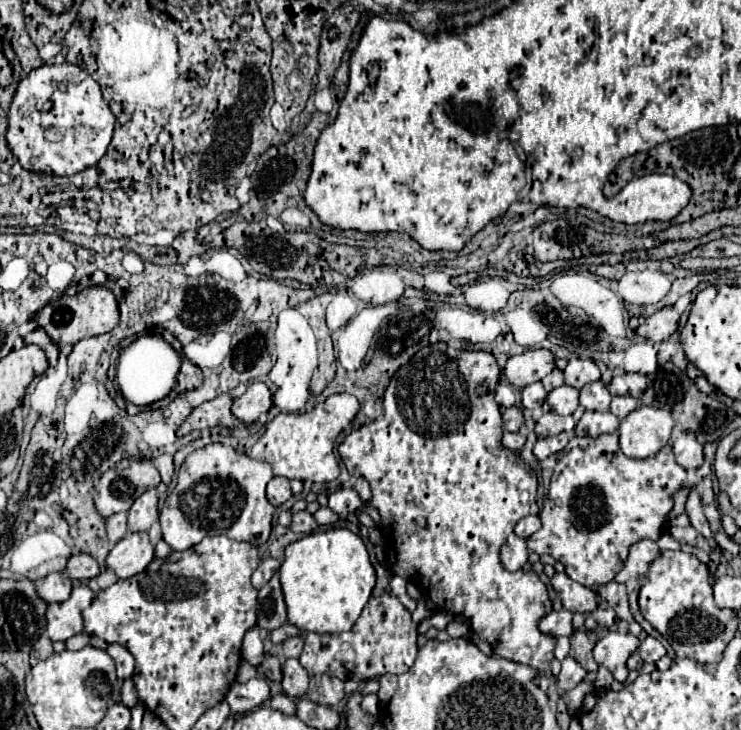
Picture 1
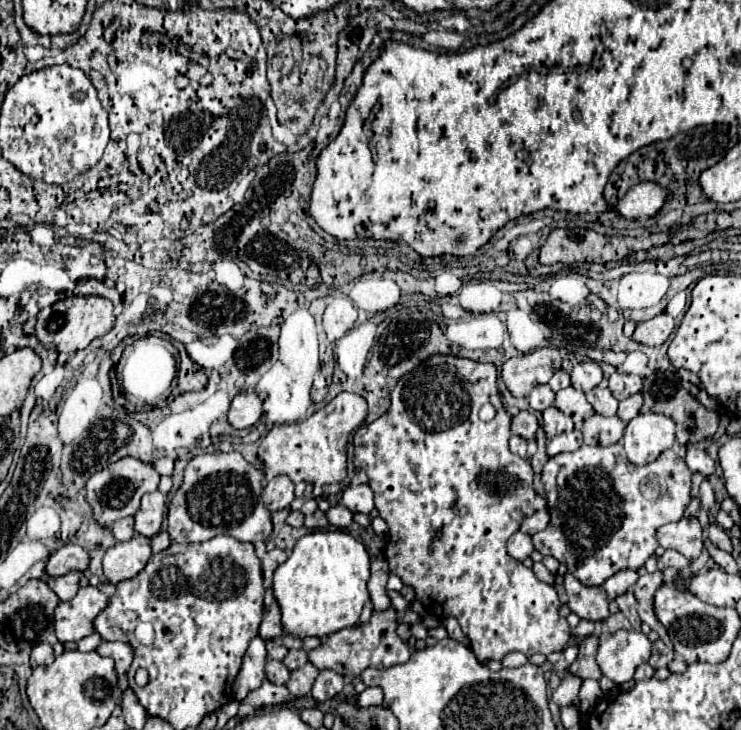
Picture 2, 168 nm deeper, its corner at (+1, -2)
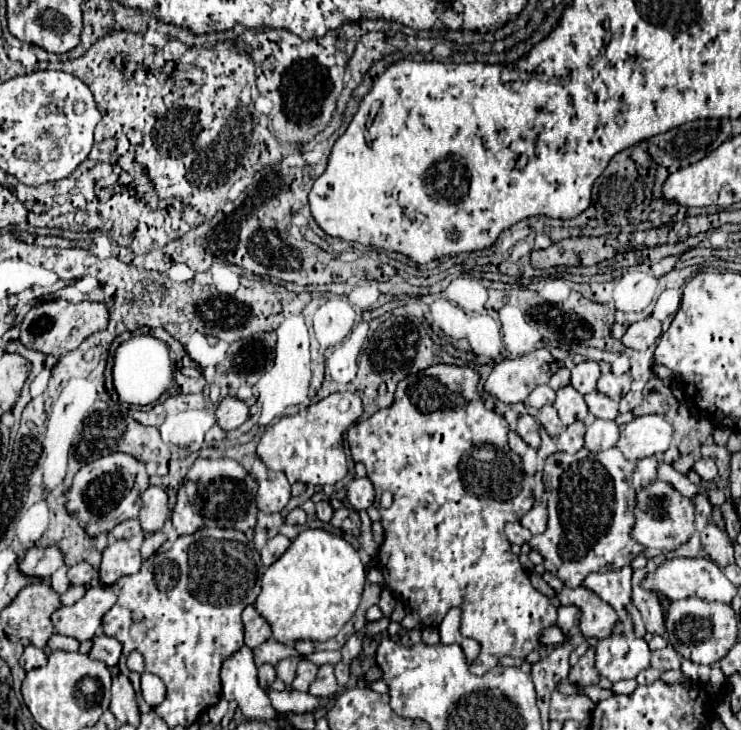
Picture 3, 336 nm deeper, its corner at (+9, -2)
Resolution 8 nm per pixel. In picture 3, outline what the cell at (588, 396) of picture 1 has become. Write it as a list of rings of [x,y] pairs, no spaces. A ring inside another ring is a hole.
[[[592,391],[588,395],[584,395],[586,405],[590,409],[590,413],[598,419],[614,419],[618,415],[618,403],[606,395],[602,395],[600,391]]]

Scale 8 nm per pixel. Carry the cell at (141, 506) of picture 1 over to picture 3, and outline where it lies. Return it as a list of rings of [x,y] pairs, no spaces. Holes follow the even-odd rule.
[[[148,487],[142,495],[142,507],[140,507],[140,525],[144,533],[160,531],[166,517],[168,517],[168,497],[164,487]]]

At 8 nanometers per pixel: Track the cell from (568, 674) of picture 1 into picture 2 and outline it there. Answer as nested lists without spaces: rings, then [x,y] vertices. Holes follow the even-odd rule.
[[[572,675],[572,677],[564,677],[560,687],[554,691],[552,699],[558,707],[568,707],[568,705],[574,705],[574,707],[580,707],[580,699],[578,699],[578,691],[580,691],[580,685],[582,685],[582,679]]]

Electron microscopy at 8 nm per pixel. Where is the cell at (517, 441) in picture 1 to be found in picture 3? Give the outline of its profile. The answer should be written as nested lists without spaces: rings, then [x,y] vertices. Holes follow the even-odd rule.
[[[514,431],[508,433],[508,443],[510,443],[510,449],[512,449],[516,455],[524,455],[526,449],[528,449],[528,445],[522,441],[522,437],[520,437],[518,433],[514,433]]]

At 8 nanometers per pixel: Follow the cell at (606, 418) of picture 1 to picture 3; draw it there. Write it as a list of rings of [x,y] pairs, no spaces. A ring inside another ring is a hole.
[[[594,419],[584,435],[584,447],[590,451],[604,451],[618,443],[618,425],[616,421]]]

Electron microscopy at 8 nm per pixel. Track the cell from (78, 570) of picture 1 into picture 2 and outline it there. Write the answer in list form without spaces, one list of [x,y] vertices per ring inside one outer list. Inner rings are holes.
[[[64,545],[46,559],[46,575],[48,577],[62,577],[74,569],[86,571],[88,563],[90,563],[90,557],[82,547]]]

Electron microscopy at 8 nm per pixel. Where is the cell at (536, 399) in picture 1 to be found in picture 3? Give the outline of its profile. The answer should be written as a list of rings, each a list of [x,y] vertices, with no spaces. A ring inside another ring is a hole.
[[[538,385],[530,395],[528,395],[528,405],[534,409],[540,409],[544,405],[552,405],[556,399],[556,393],[548,385]]]

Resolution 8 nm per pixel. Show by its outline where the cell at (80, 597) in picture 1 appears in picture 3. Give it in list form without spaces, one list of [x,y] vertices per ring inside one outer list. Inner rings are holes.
[[[88,587],[80,601],[52,613],[54,629],[60,635],[68,635],[78,641],[92,639],[100,629],[102,615],[116,603],[116,597],[118,595],[112,587]]]

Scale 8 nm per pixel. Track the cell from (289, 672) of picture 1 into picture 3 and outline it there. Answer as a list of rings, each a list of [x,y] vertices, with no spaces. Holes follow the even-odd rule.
[[[302,659],[300,665],[298,665],[298,671],[296,671],[296,677],[294,677],[294,681],[292,681],[290,687],[294,691],[304,691],[306,693],[308,687],[310,687],[310,683],[316,679],[316,673],[318,673],[318,667],[314,663]]]

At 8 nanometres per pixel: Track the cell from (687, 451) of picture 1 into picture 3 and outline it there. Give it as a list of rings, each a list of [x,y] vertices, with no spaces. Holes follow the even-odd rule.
[[[698,459],[692,469],[702,477],[702,481],[714,481],[718,475],[718,469],[712,459]]]

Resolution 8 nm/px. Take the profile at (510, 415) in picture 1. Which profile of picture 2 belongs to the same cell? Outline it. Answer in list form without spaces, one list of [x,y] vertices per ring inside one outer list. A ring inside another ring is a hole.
[[[520,411],[518,415],[512,417],[512,433],[528,441],[534,441],[536,431],[538,431],[538,417],[532,411]]]

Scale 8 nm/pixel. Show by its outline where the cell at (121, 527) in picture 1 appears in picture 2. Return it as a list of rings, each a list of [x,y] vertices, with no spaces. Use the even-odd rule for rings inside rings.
[[[124,517],[124,519],[118,519],[114,525],[110,525],[110,531],[114,533],[116,541],[128,541],[134,537],[134,519],[132,517]]]

